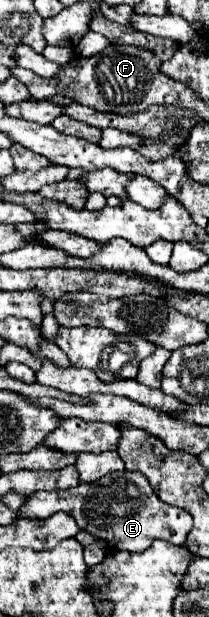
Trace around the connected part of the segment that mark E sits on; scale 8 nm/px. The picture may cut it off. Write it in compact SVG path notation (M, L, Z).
M129 470L111 472L103 476L99 484L81 484L63 492L35 492L35 496L29 496L21 508L23 518L49 518L57 512L73 516L81 530L87 530L89 534L105 540L113 550L125 552L143 552L157 538L171 544L185 544L185 538L193 526L189 512L163 504L155 496L147 478Z

